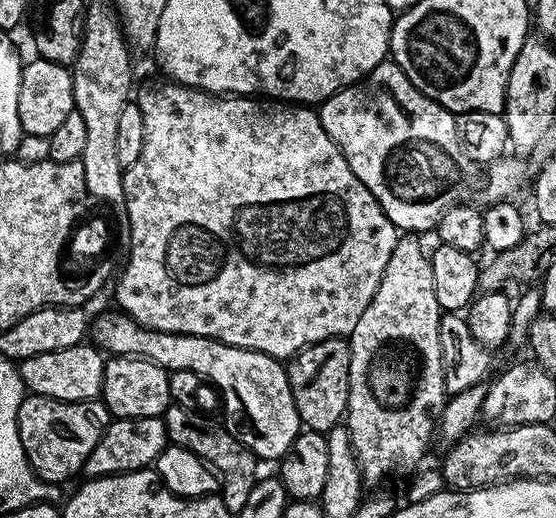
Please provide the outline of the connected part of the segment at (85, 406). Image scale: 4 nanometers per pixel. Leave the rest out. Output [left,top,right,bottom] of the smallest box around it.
[19,393,109,484]

